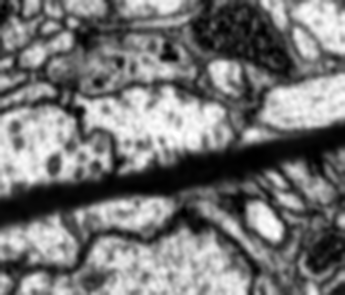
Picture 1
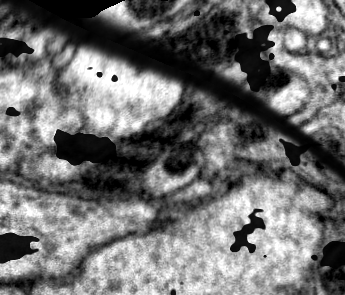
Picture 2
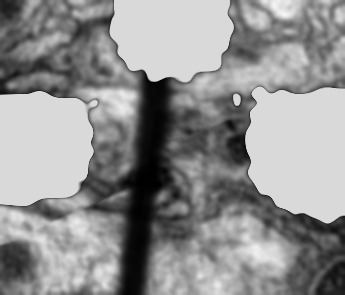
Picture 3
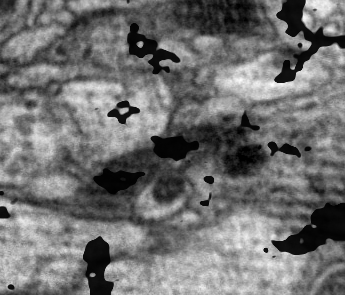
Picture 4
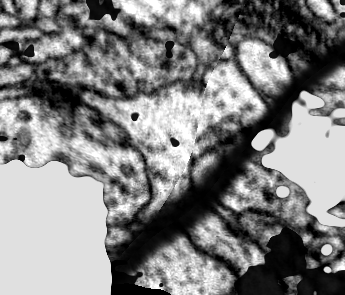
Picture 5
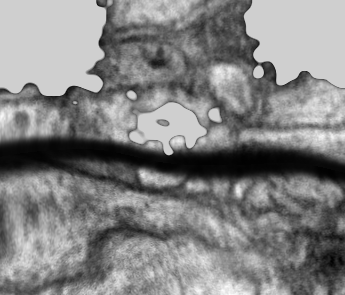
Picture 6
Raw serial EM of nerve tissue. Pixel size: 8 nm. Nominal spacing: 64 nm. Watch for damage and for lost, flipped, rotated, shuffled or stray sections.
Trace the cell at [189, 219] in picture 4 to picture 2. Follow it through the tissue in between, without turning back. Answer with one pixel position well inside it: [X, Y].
[196, 189]

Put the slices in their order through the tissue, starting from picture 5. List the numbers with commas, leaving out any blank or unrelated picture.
5, 6, 1, 3, 4, 2

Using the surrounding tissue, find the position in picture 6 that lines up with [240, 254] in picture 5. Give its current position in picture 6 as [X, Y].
[258, 270]

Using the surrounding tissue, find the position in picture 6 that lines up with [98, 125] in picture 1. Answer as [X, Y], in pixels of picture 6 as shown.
[92, 128]

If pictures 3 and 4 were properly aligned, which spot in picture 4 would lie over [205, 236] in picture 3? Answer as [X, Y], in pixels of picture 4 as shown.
[225, 248]

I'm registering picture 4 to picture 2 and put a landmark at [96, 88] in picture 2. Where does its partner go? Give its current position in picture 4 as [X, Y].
[86, 111]

